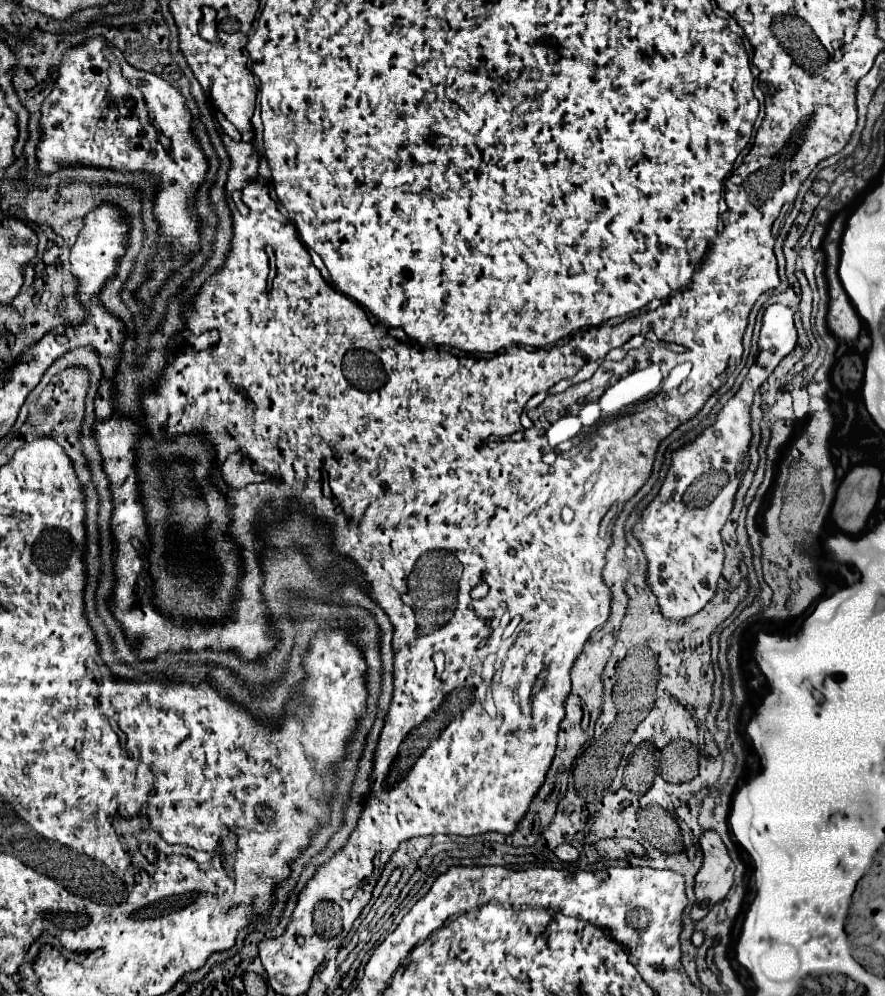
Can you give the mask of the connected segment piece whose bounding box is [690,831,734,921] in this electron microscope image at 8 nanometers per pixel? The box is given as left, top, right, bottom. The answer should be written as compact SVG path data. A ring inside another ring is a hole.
M704 831L700 837L700 847L704 853L702 867L696 875L696 903L690 911L692 921L700 921L706 913L726 897L734 883L734 863L726 851L726 845L716 831Z

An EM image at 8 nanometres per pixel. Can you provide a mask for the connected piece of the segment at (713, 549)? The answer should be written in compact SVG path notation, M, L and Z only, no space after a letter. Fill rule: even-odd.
M770 305L764 313L756 363L750 367L740 391L722 407L712 427L672 457L672 467L658 497L644 509L640 523L634 527L634 535L640 539L648 557L648 585L658 597L662 615L670 619L698 613L716 593L716 581L722 575L724 563L720 529L732 513L736 491L750 459L752 397L796 343L798 333L792 309Z

